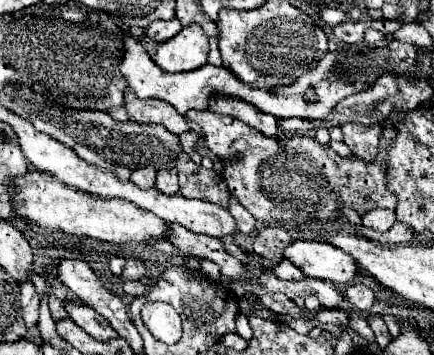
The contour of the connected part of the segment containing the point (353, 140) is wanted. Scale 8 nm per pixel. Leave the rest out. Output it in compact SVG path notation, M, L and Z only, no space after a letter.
M348 122L344 126L340 126L342 134L344 134L344 142L348 144L348 148L352 150L354 156L362 158L364 162L372 162L378 156L378 142L382 138L384 128L380 124L354 124Z

